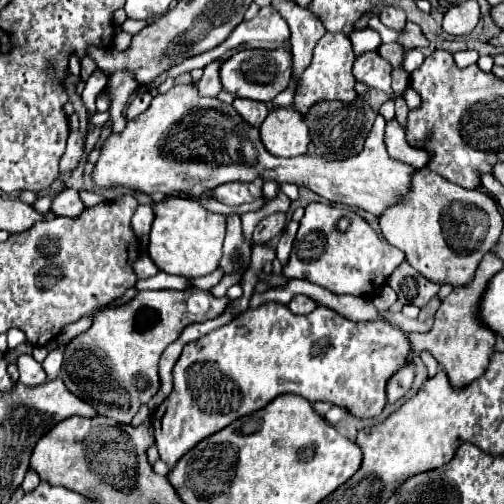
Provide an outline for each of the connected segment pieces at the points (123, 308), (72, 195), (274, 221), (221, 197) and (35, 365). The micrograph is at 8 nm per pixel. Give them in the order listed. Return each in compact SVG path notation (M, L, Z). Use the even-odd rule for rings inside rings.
M202 289L140 291L128 303L98 313L94 325L66 345L60 377L68 391L94 405L96 413L130 423L138 409L160 389L158 359L162 351L180 337L186 325L222 315L228 301L226 296L214 299ZM192 301L198 301L198 309L192 309Z
M64 189L52 203L54 215L62 215L62 217L78 217L84 209L86 205L82 203L76 189Z
M272 213L268 217L264 217L256 229L254 229L254 243L270 243L274 237L278 237L282 233L286 225L286 213Z
M224 183L222 187L216 187L216 199L224 205L242 205L252 203L258 197L262 197L262 185L264 183Z
M28 353L24 355L18 355L16 359L16 367L18 367L18 373L20 373L20 383L24 385L42 385L46 381L46 373L42 369L42 365Z

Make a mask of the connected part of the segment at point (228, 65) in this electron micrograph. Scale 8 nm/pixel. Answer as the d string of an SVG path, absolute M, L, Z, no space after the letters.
M288 47L278 49L246 49L232 55L228 61L222 63L222 85L236 97L254 99L270 103L278 93L282 93L292 81L292 51Z

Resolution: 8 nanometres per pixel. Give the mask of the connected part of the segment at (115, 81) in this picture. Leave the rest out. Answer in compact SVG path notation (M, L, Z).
M120 69L116 71L116 75L112 75L110 83L108 83L108 93L112 95L112 105L110 105L110 113L112 113L112 132L122 133L126 119L122 115L124 105L128 101L128 97L138 89L138 81L134 79L134 73L128 69Z

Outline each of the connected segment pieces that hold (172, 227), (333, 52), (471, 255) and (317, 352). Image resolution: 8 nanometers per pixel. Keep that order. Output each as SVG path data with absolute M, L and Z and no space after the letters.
M164 199L154 205L154 223L150 231L148 255L154 265L170 275L202 277L218 269L222 243L226 235L226 217L208 211L198 201Z
M324 33L324 37L316 43L314 55L310 65L300 73L298 77L298 103L292 103L292 107L306 117L310 107L322 101L342 101L342 103L352 103L358 93L354 89L356 79L352 75L352 65L354 65L354 51L350 39L346 39L344 33Z
M428 167L416 169L410 191L380 217L384 239L406 253L406 261L432 283L464 285L474 277L480 259L494 247L502 233L502 215L496 203L478 189L468 191Z
M266 303L258 309L248 309L240 315L236 315L228 325L200 337L198 341L192 341L188 345L184 345L174 369L172 369L172 377L174 377L174 387L172 387L172 393L154 409L150 421L152 421L152 427L154 427L154 439L156 439L156 447L160 451L160 457L170 465L174 467L174 463L186 453L190 451L190 447L194 447L194 443L200 443L202 439L206 439L206 435L212 435L214 431L220 431L222 427L226 427L228 423L232 423L234 419L240 419L244 415L250 415L262 407L266 407L274 397L282 395L282 393L292 393L292 395L300 395L308 401L328 401L332 405L338 405L338 407L344 407L348 409L348 413L352 417L360 417L360 419L368 419L368 417L378 417L386 405L386 383L388 379L402 367L406 365L412 365L414 363L414 357L416 353L412 351L412 345L408 341L408 335L402 327L396 327L392 323L386 323L386 321L350 321L334 311L330 311L328 307L316 307L312 313L300 317L300 315L294 315L290 313L288 307L280 305L280 303Z

